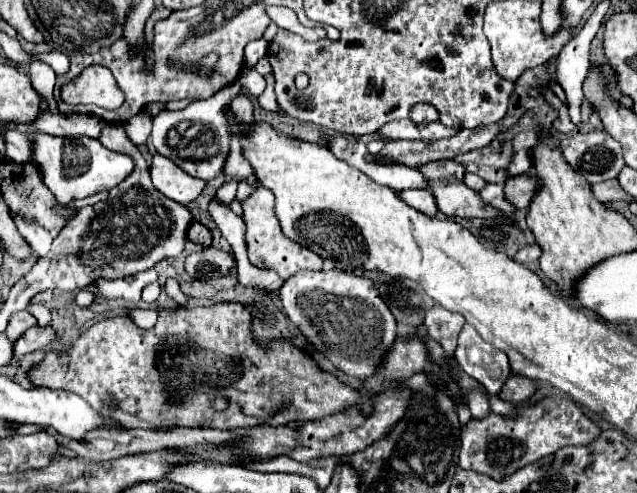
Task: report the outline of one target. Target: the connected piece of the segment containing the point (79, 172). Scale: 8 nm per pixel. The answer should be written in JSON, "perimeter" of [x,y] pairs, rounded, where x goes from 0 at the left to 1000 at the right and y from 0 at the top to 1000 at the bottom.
{"perimeter":[[[47,270],[50,314],[47,327],[63,343],[69,375],[82,387],[94,416],[107,416],[116,404],[132,404],[157,387],[173,387],[192,371],[210,343],[201,314],[166,302],[154,282],[141,278],[82,278],[69,270]]]}

